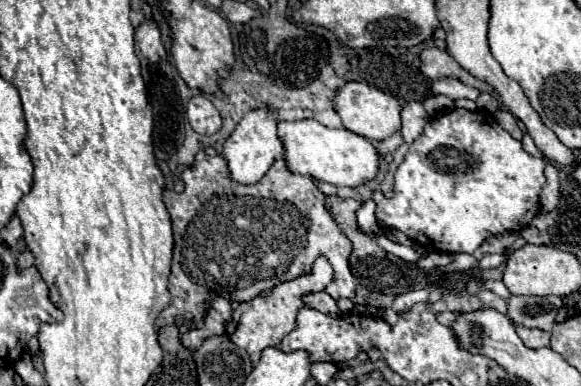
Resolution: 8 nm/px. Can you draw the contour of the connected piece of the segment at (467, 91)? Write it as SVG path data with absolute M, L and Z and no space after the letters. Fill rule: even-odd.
M441 79L441 81L435 81L433 83L433 93L435 95L447 95L451 99L461 99L461 97L477 99L479 97L479 91L475 87L463 85L459 79Z

